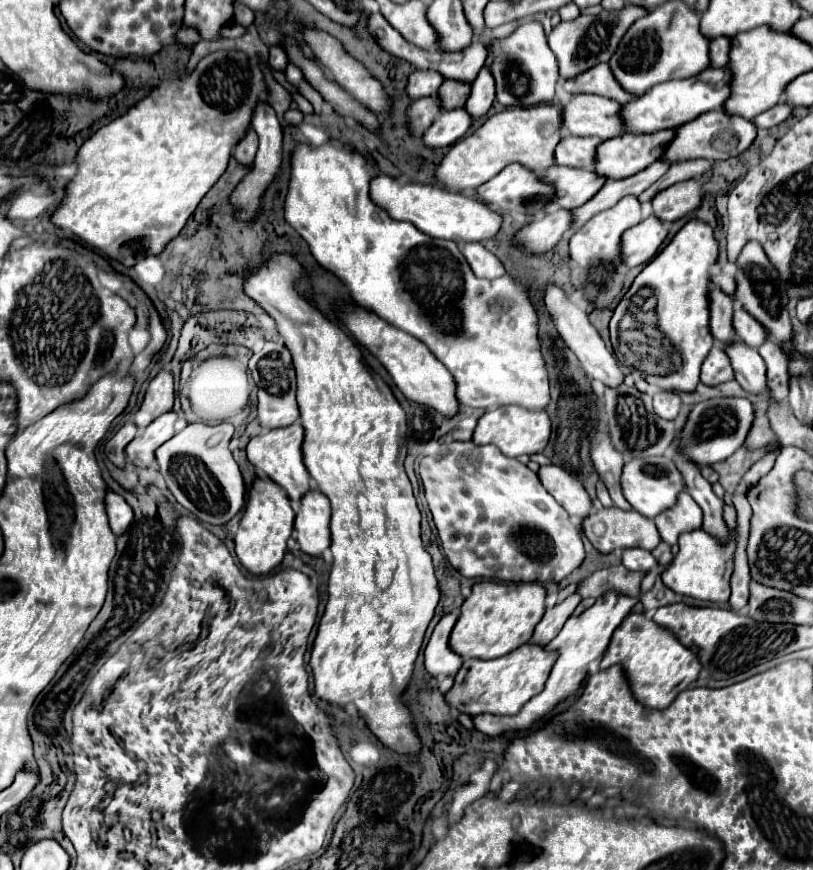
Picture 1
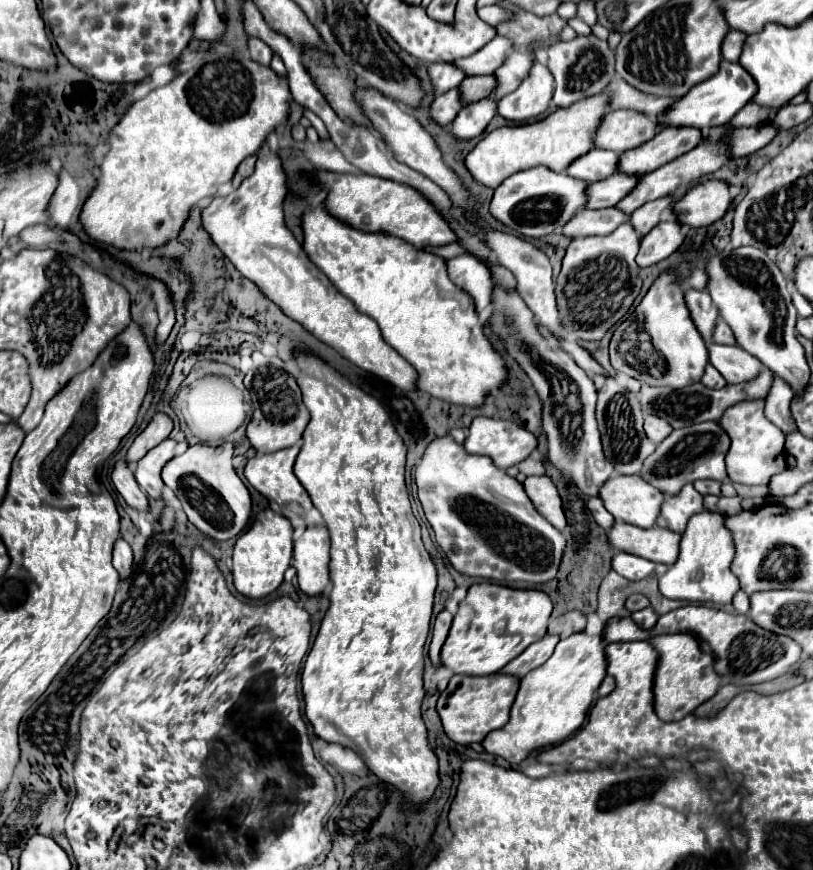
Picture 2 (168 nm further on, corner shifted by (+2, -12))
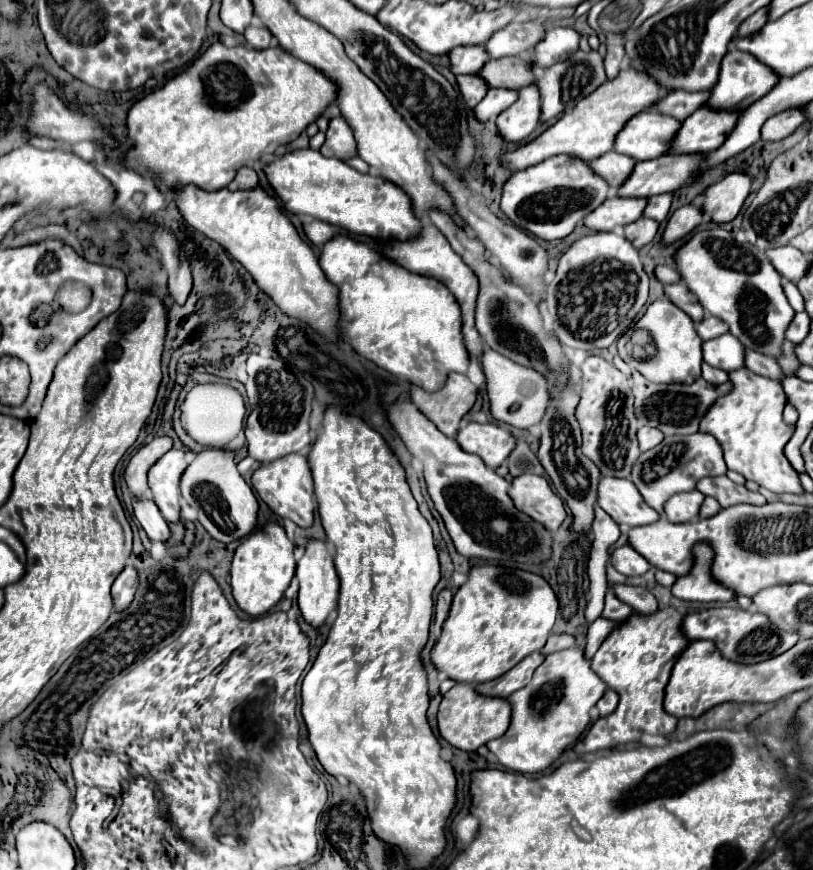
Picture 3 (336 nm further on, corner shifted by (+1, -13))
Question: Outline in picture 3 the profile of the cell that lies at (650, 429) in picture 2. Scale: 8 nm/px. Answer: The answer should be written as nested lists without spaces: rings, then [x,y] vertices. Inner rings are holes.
[[[644,426],[638,430],[638,442],[640,442],[640,448],[642,452],[658,446],[660,442],[664,440],[664,434],[658,430],[658,428],[650,428],[650,426]]]

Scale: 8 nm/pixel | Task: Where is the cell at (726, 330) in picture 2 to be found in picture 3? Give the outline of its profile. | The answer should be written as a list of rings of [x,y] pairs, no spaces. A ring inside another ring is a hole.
[[[706,316],[700,324],[696,324],[696,330],[698,330],[702,340],[712,340],[712,338],[718,338],[718,336],[728,332],[726,324],[714,316]]]

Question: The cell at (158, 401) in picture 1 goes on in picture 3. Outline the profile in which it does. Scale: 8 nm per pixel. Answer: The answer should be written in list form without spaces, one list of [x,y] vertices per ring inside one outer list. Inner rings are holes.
[[[156,436],[152,442],[142,446],[128,462],[124,478],[128,488],[132,490],[134,496],[148,496],[148,482],[146,482],[146,472],[150,466],[168,450],[172,448],[172,438],[170,436]]]

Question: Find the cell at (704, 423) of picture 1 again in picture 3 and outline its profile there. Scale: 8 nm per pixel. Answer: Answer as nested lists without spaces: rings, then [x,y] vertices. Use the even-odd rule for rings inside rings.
[[[696,432],[690,436],[668,436],[656,448],[642,452],[632,468],[632,482],[644,496],[644,500],[662,514],[662,506],[678,492],[690,492],[704,476],[726,474],[726,462],[720,442],[712,434]]]

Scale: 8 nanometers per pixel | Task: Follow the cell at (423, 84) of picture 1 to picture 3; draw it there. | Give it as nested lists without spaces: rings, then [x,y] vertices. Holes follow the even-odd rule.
[[[454,48],[454,52],[448,54],[450,60],[450,72],[454,76],[468,76],[476,74],[478,68],[486,62],[486,52],[482,48]]]

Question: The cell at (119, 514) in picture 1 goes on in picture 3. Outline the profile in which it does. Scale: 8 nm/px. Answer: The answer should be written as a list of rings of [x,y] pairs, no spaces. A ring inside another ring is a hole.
[[[128,564],[118,574],[118,578],[114,580],[114,586],[112,586],[112,598],[114,598],[116,610],[124,610],[132,602],[136,586],[138,586],[138,570]]]

